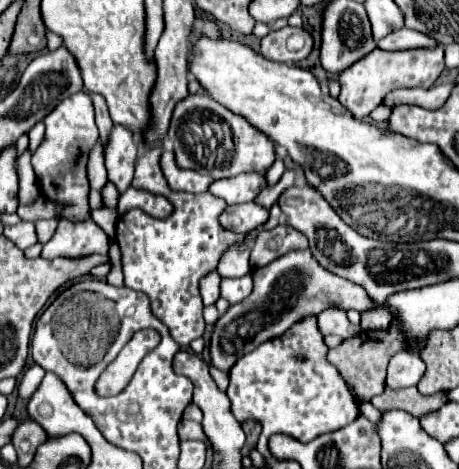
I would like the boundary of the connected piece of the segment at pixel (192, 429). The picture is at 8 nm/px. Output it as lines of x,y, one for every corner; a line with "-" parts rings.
182,419
178,425
178,435
180,440
201,440
206,442
208,448
212,448
201,423

